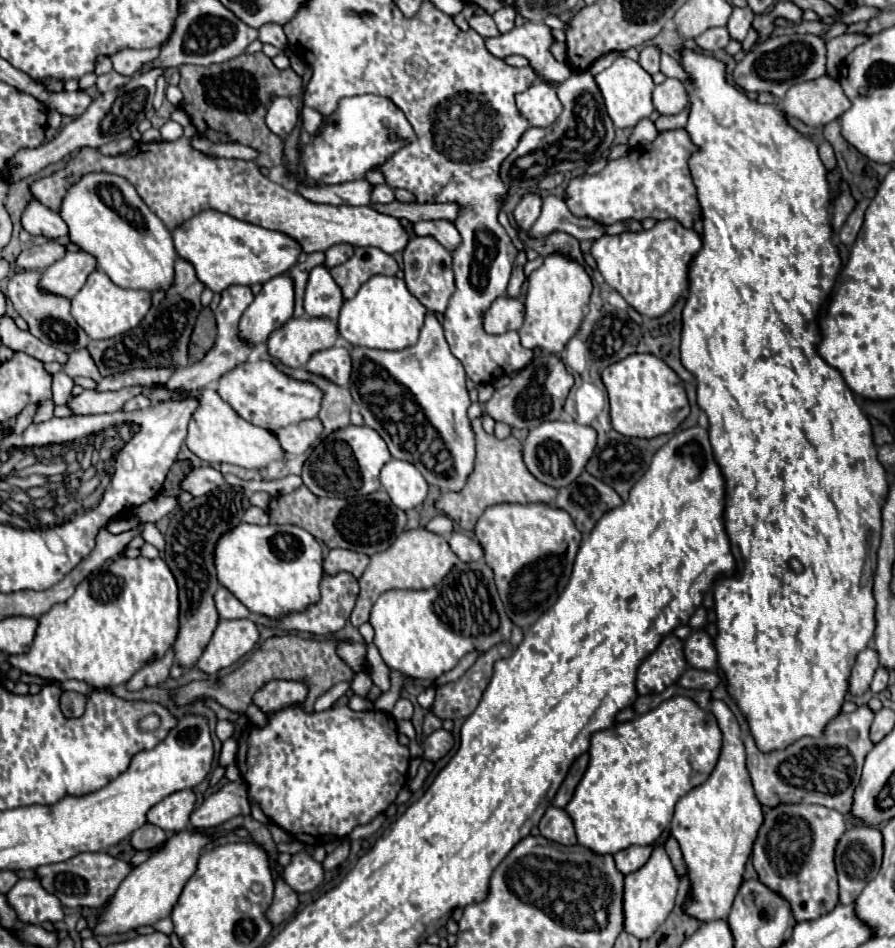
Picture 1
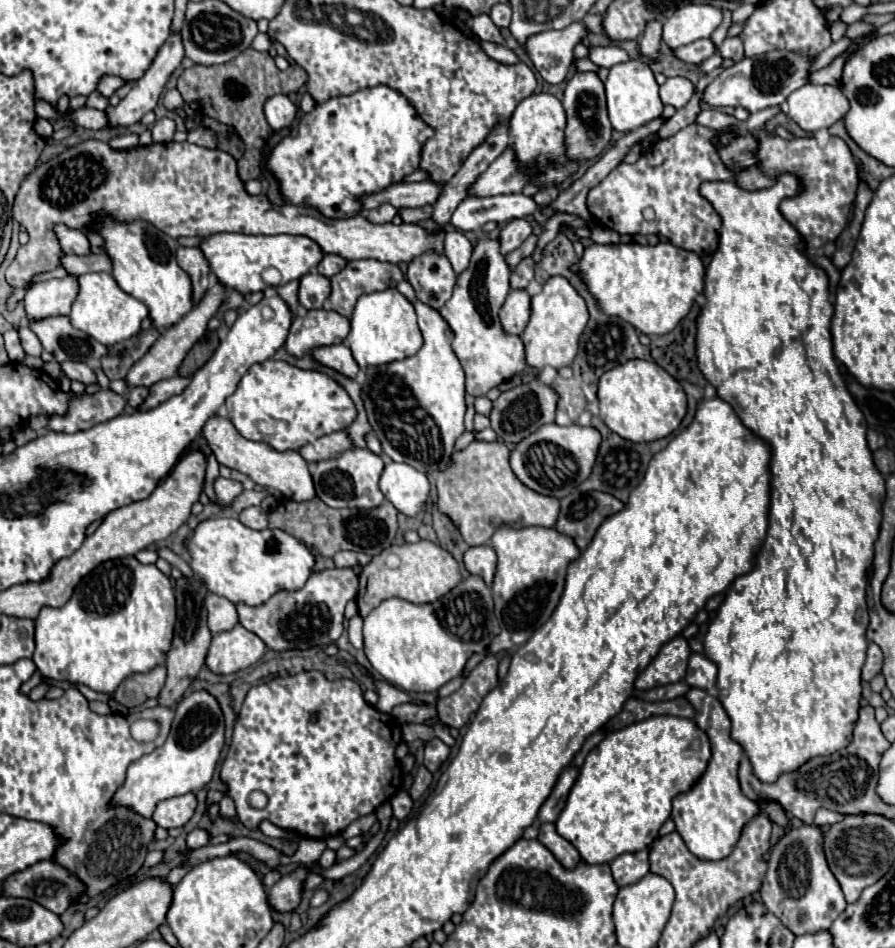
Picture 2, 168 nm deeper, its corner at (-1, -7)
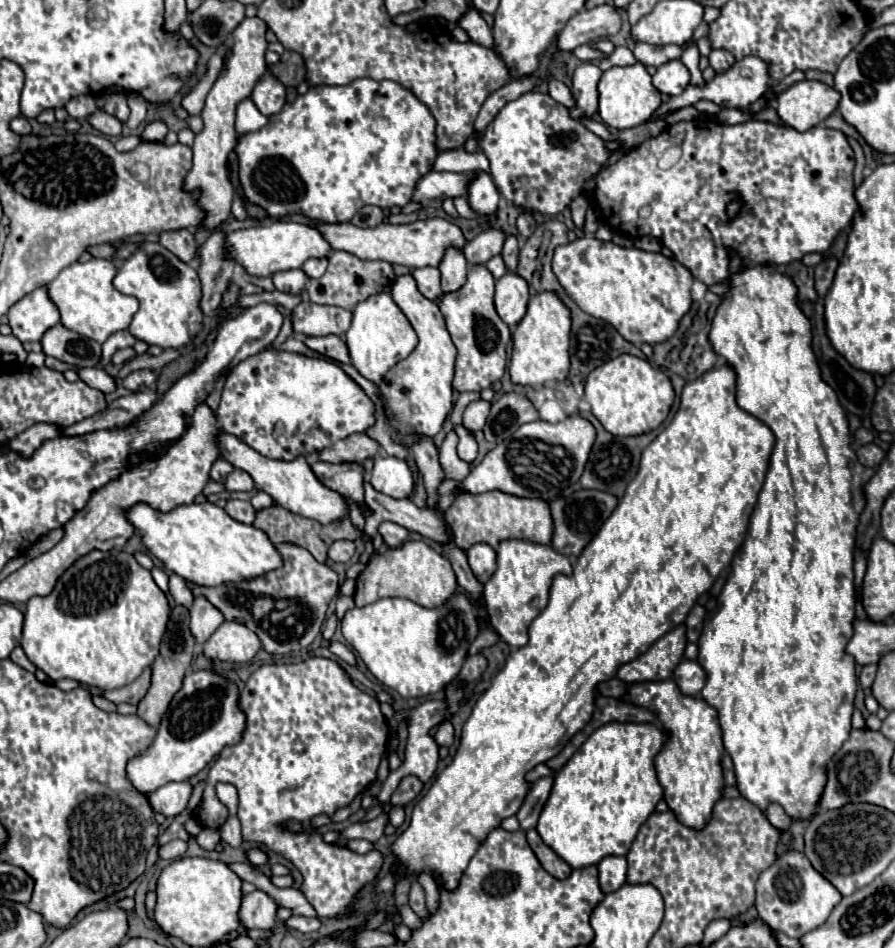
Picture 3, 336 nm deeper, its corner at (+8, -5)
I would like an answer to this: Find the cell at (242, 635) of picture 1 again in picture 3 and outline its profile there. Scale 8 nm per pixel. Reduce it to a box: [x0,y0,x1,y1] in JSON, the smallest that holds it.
[203,622,261,664]

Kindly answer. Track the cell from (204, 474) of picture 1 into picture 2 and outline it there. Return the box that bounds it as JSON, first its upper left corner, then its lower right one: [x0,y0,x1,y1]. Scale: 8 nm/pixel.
[214,476,242,504]

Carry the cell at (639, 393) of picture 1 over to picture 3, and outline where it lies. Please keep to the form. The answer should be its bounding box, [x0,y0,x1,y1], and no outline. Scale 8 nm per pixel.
[585,354,675,436]

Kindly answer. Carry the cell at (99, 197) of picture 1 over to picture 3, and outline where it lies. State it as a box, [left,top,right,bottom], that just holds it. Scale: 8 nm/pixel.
[115,242,205,348]

